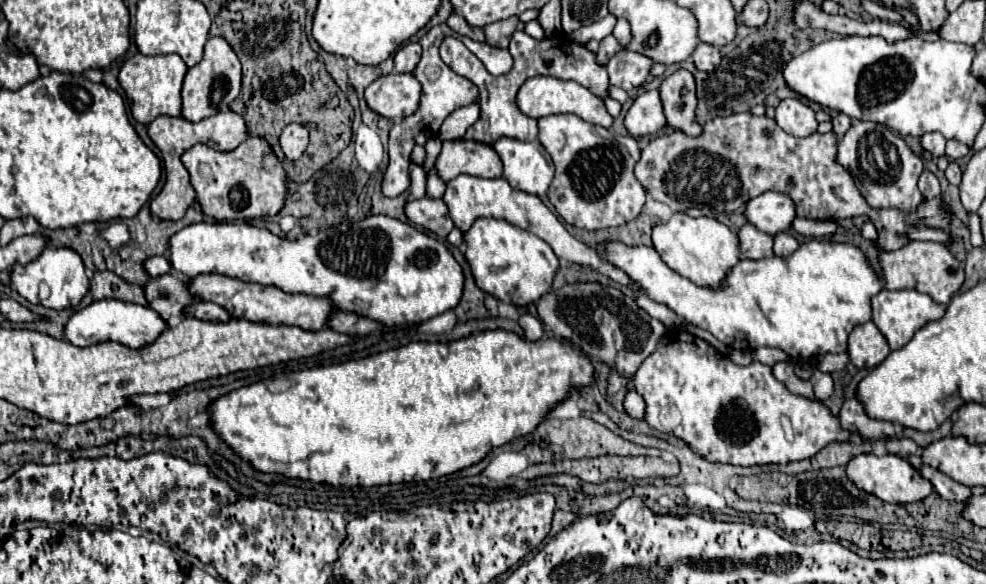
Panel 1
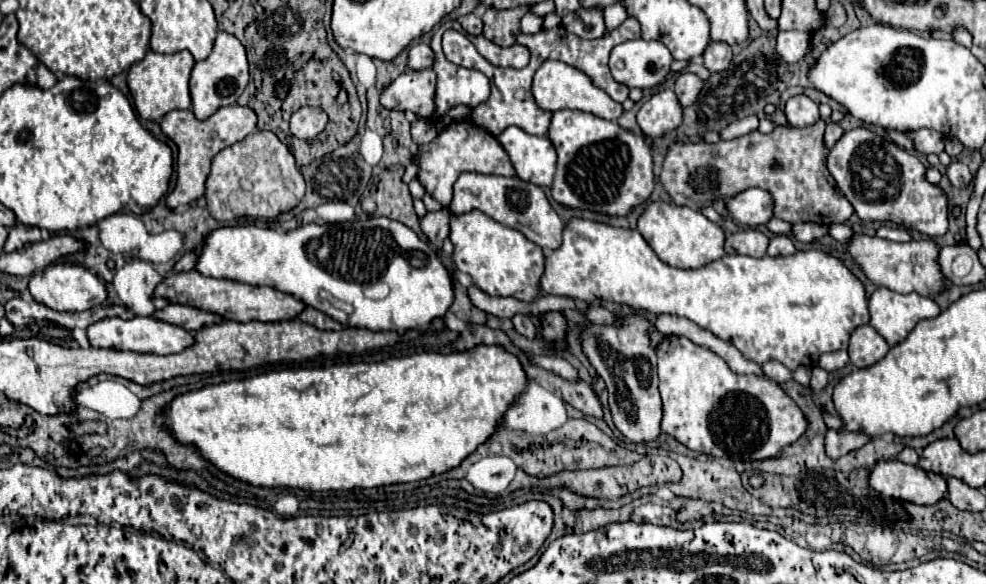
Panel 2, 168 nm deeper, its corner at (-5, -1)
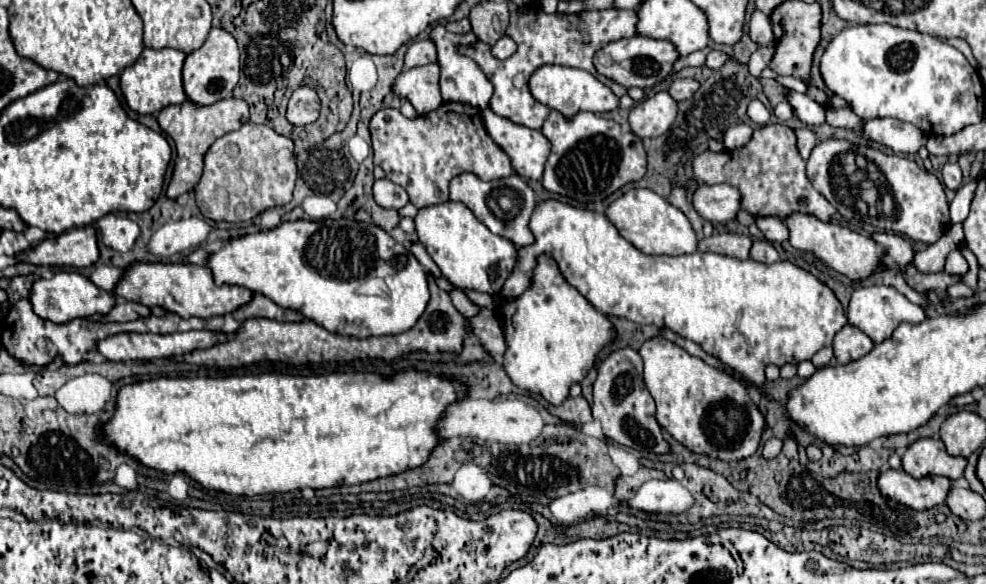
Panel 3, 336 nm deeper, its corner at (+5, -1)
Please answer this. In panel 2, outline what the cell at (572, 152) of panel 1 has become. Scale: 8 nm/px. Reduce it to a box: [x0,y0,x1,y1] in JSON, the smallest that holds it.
[549,111,653,215]

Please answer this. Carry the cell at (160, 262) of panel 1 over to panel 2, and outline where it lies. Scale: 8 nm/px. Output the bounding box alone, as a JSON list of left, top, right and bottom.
[175,253,199,271]

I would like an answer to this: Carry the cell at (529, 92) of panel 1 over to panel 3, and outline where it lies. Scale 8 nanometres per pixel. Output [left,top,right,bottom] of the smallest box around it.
[529,65,619,119]

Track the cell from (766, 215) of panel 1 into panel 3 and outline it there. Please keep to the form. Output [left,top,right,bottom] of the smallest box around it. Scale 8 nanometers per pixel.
[693,185,741,223]

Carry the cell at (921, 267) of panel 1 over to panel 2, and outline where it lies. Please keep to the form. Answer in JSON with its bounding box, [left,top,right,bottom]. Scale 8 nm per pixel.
[847,233,943,295]

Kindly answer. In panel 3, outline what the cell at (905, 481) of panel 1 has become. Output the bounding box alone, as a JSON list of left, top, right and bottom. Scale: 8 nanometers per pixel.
[877,469,951,511]

